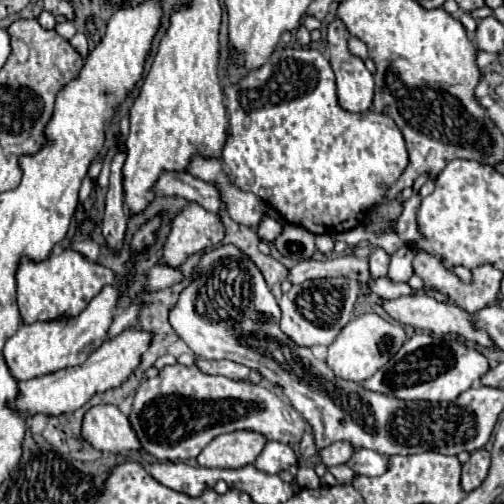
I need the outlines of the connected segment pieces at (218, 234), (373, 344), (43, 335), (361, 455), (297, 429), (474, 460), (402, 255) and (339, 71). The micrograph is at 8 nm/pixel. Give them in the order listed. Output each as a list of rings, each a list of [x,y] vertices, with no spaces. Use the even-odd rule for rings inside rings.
[[[188,202],[170,222],[170,234],[168,234],[168,238],[162,246],[160,264],[164,264],[164,266],[182,266],[190,256],[212,250],[212,248],[220,246],[222,240],[224,240],[224,226],[220,222],[220,216],[204,210],[196,202]]]
[[[360,314],[352,318],[336,336],[336,340],[328,346],[328,366],[334,370],[338,378],[352,380],[352,382],[364,382],[376,370],[380,370],[406,342],[406,332],[402,324],[388,322],[380,318],[378,314]]]
[[[122,284],[104,286],[102,292],[86,306],[86,310],[74,320],[58,320],[58,322],[34,322],[20,324],[18,332],[6,340],[4,360],[10,374],[20,380],[30,380],[36,376],[52,374],[68,366],[82,364],[106,338],[108,326],[112,322],[112,314],[116,310],[116,300]]]
[[[358,450],[348,466],[362,476],[382,476],[390,468],[390,460],[382,454],[374,454],[374,450]]]
[[[182,364],[164,366],[156,378],[148,378],[140,384],[134,396],[134,408],[130,422],[138,434],[138,440],[146,452],[158,460],[190,460],[210,444],[216,436],[234,430],[254,430],[268,440],[284,444],[298,444],[306,420],[298,414],[288,400],[266,384],[238,382],[226,376],[202,374],[198,368]]]
[[[476,450],[470,454],[470,460],[462,466],[462,490],[468,494],[482,484],[490,468],[490,454],[486,450]]]
[[[404,246],[398,252],[394,252],[392,262],[390,262],[390,270],[388,270],[388,278],[392,278],[394,282],[406,282],[412,276],[414,254],[416,254],[416,250],[410,246]]]
[[[334,18],[328,24],[328,52],[330,66],[336,74],[340,108],[358,114],[370,110],[374,96],[374,76],[368,72],[368,68],[356,68],[360,60],[348,50],[348,30],[340,18]]]

